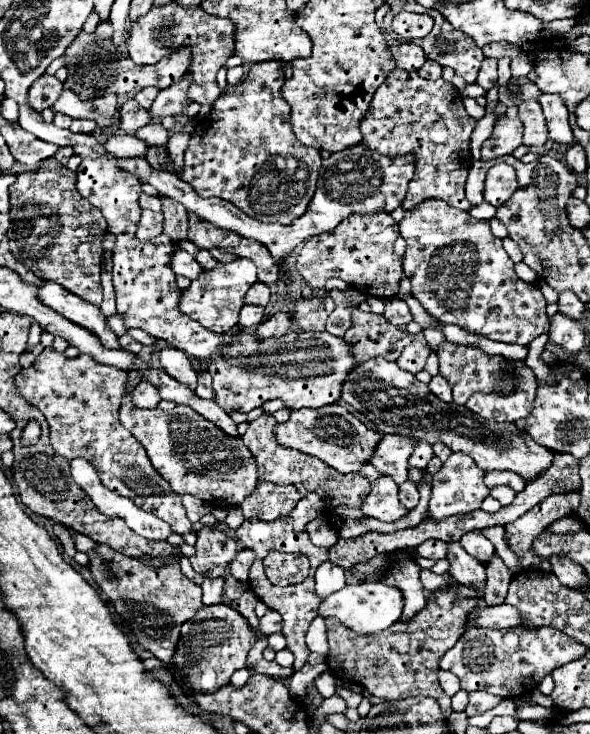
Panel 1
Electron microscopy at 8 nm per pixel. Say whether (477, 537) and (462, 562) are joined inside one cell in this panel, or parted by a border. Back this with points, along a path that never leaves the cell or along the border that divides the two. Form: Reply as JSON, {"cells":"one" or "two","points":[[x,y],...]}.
{"cells":"two","points":[[459,541],[461,546],[471,556],[474,556],[479,562],[486,565]]}

